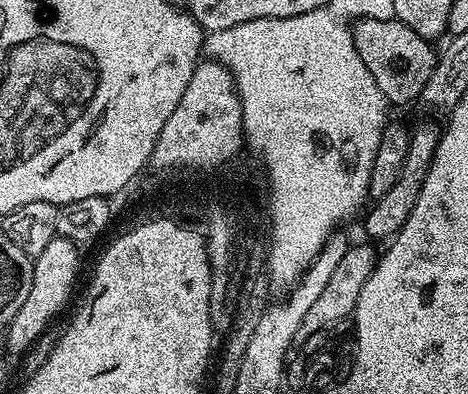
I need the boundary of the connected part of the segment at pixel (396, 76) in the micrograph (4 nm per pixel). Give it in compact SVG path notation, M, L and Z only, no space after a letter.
M362 17L351 26L351 30L358 55L362 63L366 63L366 71L374 75L374 83L378 83L378 91L382 91L389 106L408 105L411 101L419 102L426 82L430 80L430 75L434 75L437 46L418 35L418 31L414 31L406 23L392 17Z

